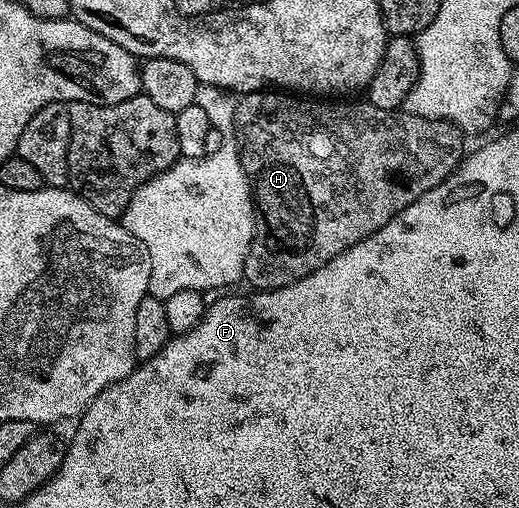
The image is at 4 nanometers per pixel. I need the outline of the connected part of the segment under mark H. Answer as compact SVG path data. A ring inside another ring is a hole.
M252 90L249 94L240 95L236 101L237 107L233 110L233 126L237 129L237 135L235 135L237 153L241 155L245 173L251 179L255 207L253 243L245 261L243 278L246 283L249 281L253 285L254 291L278 290L284 286L290 286L292 282L297 282L303 276L313 274L319 268L323 268L323 264L335 260L335 256L339 256L347 248L359 244L359 240L379 232L383 228L383 224L387 224L395 216L399 216L399 212L403 212L403 208L407 208L407 204L415 204L415 200L419 200L419 196L423 196L423 192L431 192L431 188L435 188L445 180L447 175L452 174L467 150L466 139L461 131L450 122L411 114L405 108L384 110L375 108L375 104L371 104L367 100L361 100L361 102L314 100L309 96L294 96L289 92L266 92L265 90Z

